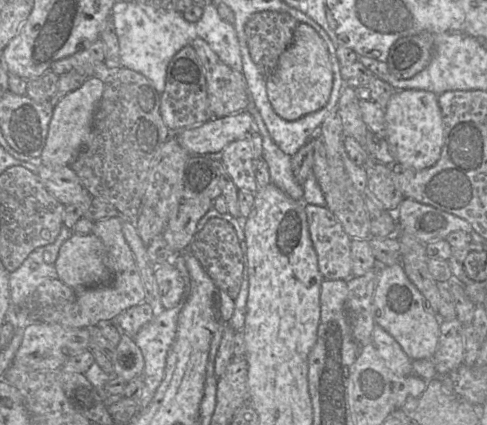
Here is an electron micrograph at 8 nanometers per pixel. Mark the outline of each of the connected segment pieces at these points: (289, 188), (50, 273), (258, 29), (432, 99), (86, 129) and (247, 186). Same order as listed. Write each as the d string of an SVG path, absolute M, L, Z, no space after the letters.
M250 98L247 109L254 118L255 129L263 139L263 159L268 165L271 184L280 188L294 200L303 199L303 188L292 172L291 156L285 154L273 141L261 114Z
M63 226L53 243L33 250L17 270L9 273L12 307L25 309L39 285L58 278L54 262L60 247L72 233L70 228Z
M266 10L253 14L245 25L251 58L266 78L274 72L280 56L292 43L298 24L286 12Z
M425 90L396 91L384 108L386 141L395 163L425 170L437 163L444 141L444 126L438 95Z
M89 78L81 87L68 93L56 105L49 124L48 136L39 158L41 164L50 167L71 166L88 142L96 107L102 97L104 81Z
M248 138L231 142L220 153L219 159L239 191L257 192L252 146Z

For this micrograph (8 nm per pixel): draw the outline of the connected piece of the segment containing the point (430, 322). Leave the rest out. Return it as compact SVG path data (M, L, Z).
M400 263L379 269L373 299L373 318L375 325L388 332L412 361L432 358L435 354L442 320L428 307Z

